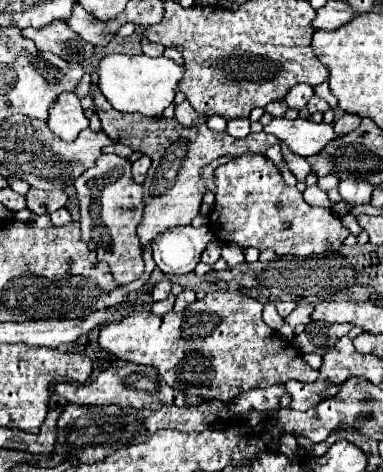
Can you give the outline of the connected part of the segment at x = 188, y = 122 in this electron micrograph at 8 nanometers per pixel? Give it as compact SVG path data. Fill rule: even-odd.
M183 101L181 105L175 107L175 119L185 127L193 127L193 125L199 125L199 123L207 121L205 115L199 115L199 113L195 113L195 109L191 109L189 101Z

